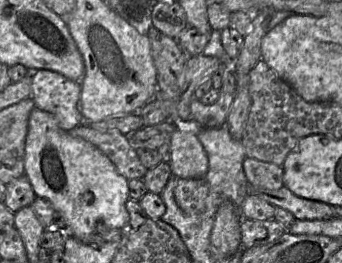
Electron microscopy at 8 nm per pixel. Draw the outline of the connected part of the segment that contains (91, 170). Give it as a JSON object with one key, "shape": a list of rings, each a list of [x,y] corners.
{"shape":[[[37,107],[31,111],[28,121],[24,174],[29,178],[36,196],[50,201],[63,215],[68,236],[74,236],[79,241],[87,243],[98,223],[108,228],[124,229],[124,232],[133,231],[129,227],[129,213],[126,209],[126,202],[129,199],[128,179],[117,171],[111,160],[96,146],[64,131],[52,113]]]}

